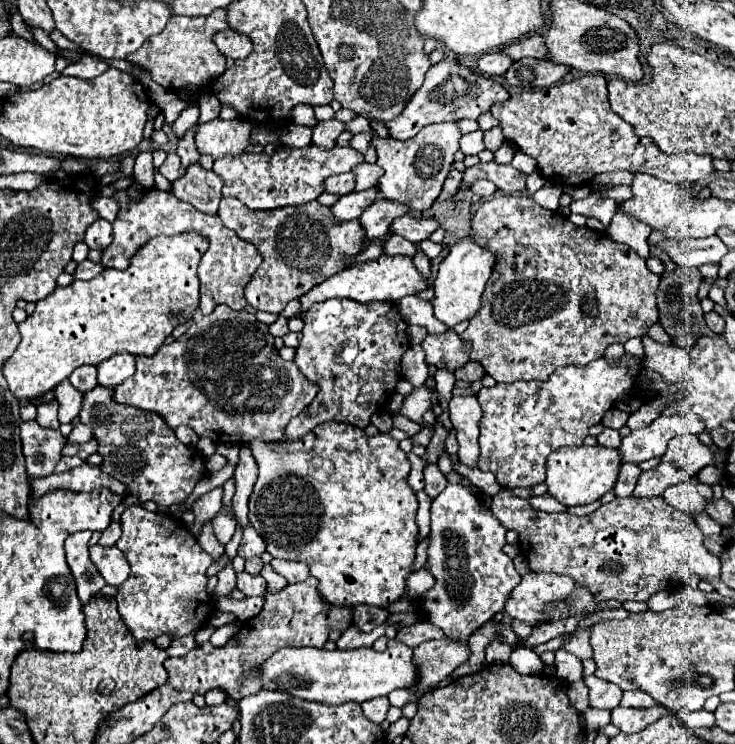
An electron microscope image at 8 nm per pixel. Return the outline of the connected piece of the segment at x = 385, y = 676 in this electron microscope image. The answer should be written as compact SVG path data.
M388 640L388 648L384 652L376 652L374 648L354 648L354 650L324 650L324 648L282 648L278 650L260 670L260 678L264 680L266 690L280 690L304 700L322 702L322 704L344 704L344 702L366 702L378 696L388 696L398 688L414 688L418 682L418 666L414 662L414 648L394 640Z

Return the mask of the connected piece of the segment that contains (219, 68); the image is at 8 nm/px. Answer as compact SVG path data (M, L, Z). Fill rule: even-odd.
M216 10L216 14L210 14L208 18L172 16L168 26L160 34L148 38L148 42L144 42L144 46L136 54L130 54L128 60L132 64L144 66L150 72L152 80L164 88L183 89L188 84L208 86L226 70L226 58L212 42L212 36L222 30L228 30L226 10Z

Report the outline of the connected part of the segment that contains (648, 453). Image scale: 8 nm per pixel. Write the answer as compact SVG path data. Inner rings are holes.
M672 414L672 416L660 416L650 426L634 430L630 436L622 438L620 458L624 462L642 462L656 458L666 452L668 440L682 434L702 434L704 422L696 418L696 414Z

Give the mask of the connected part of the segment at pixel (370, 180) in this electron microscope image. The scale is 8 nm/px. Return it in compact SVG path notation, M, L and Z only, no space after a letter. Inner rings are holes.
M366 162L356 166L352 172L356 174L356 190L376 188L376 182L384 174L384 170L378 164L366 164Z

